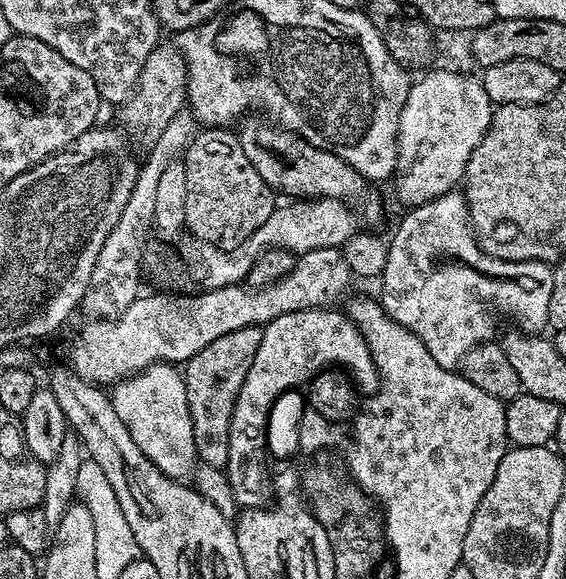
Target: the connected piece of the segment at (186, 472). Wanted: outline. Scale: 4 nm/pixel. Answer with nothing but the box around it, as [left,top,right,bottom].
[110,362,198,481]

